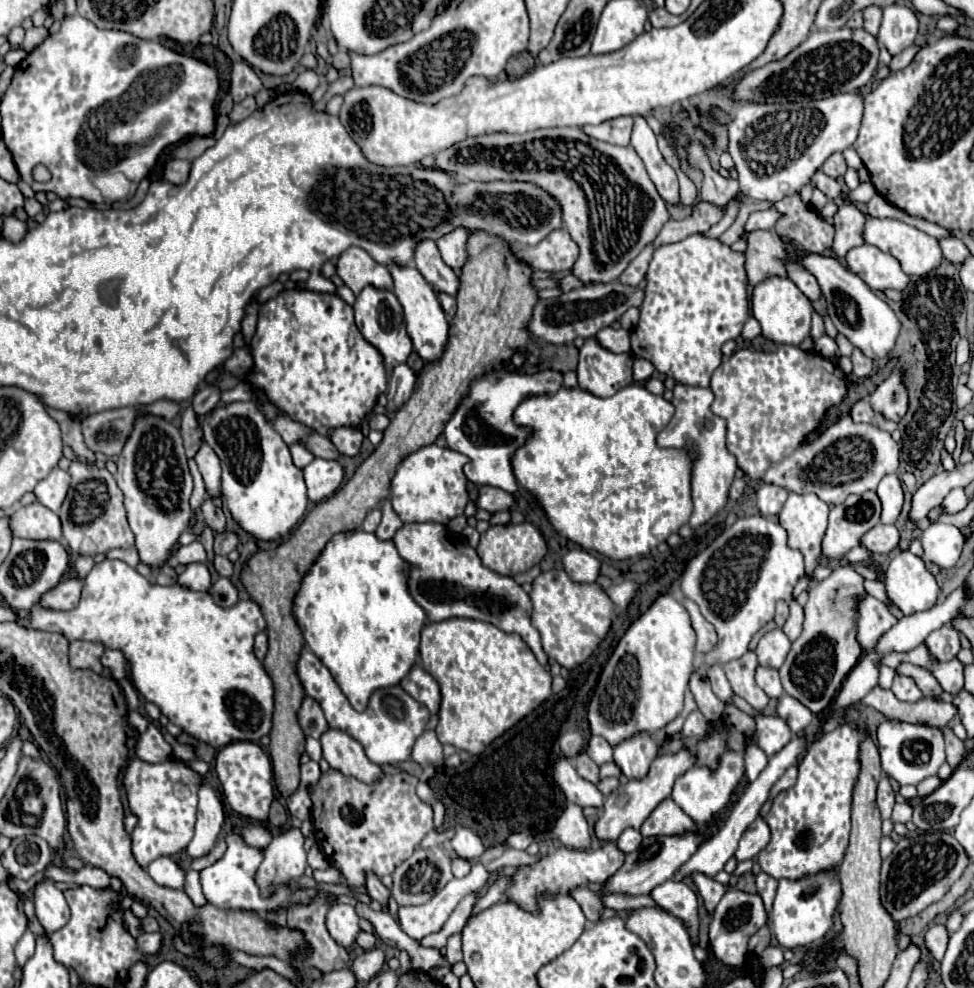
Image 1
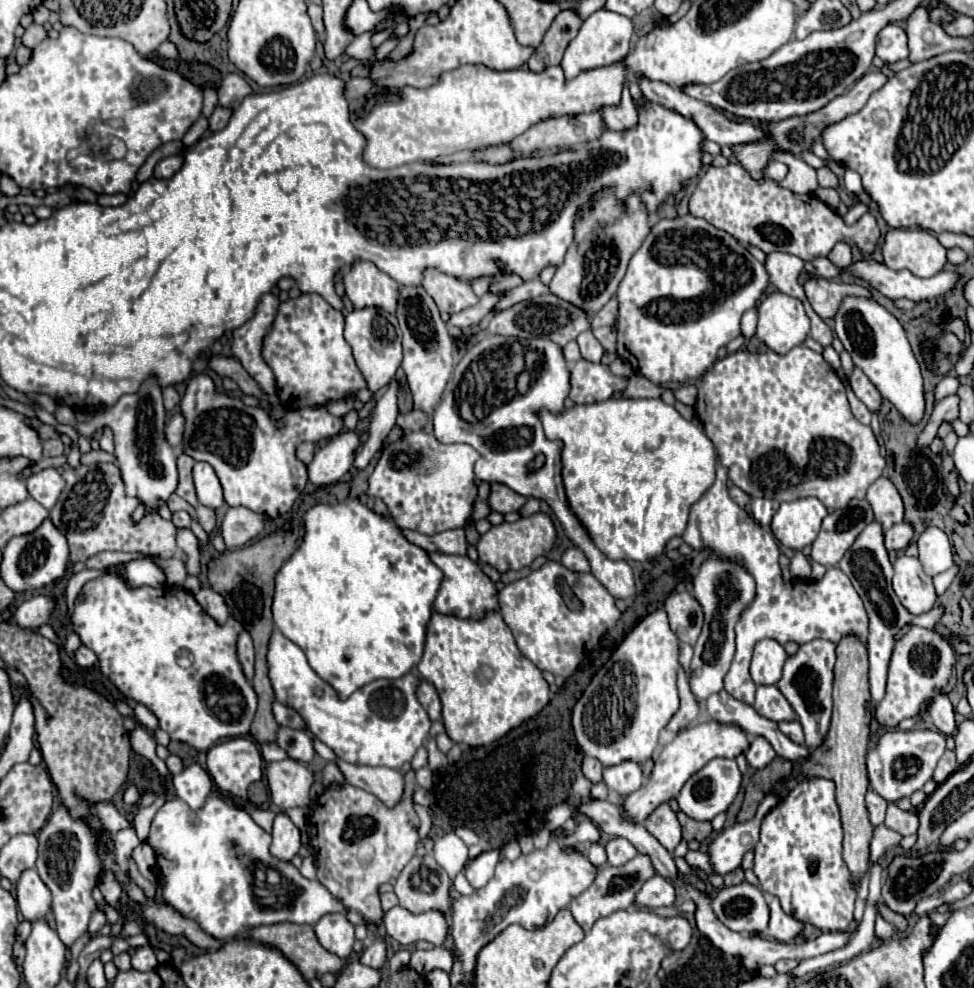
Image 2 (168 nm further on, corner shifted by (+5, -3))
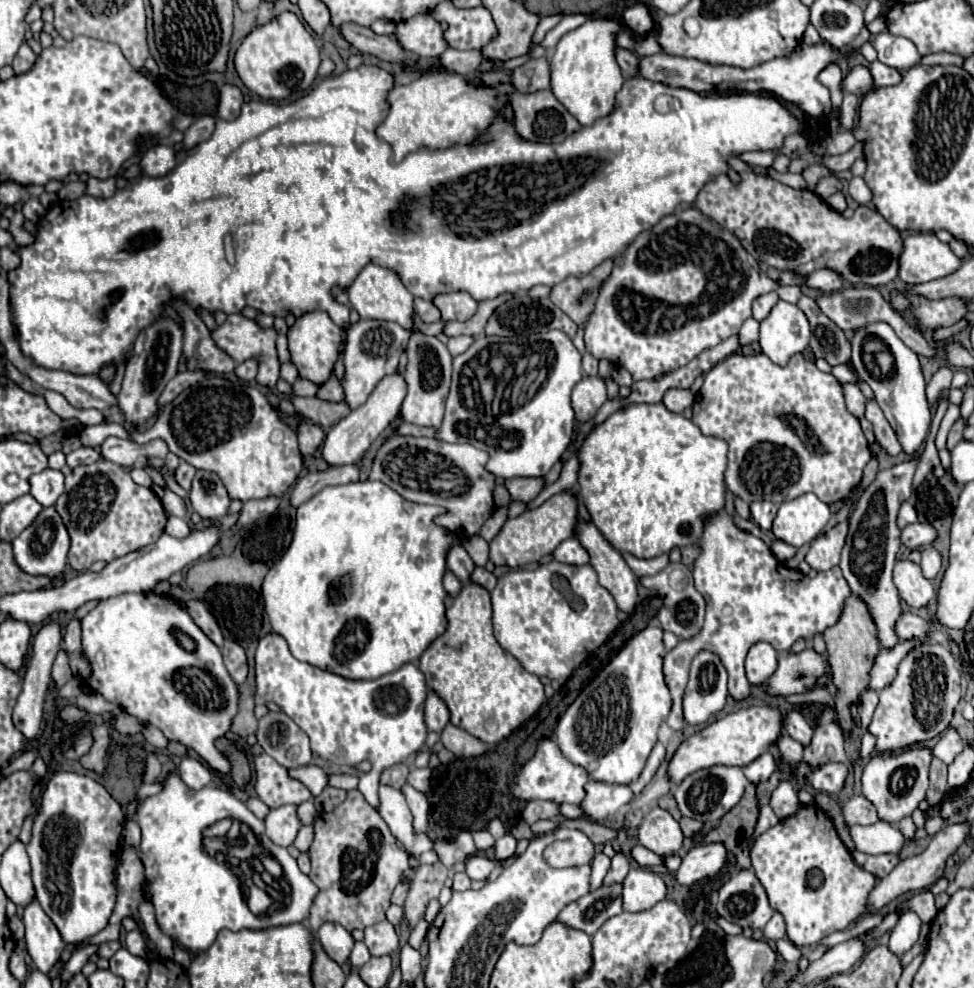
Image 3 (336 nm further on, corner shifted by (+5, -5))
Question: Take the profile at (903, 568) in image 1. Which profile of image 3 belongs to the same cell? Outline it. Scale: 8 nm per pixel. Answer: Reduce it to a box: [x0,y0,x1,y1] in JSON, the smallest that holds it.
[894,561,934,607]

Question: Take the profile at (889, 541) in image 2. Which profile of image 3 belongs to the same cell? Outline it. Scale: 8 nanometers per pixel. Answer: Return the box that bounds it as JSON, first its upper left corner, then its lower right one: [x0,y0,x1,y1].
[902,523,938,549]

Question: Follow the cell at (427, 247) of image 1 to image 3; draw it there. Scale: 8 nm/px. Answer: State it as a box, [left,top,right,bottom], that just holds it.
[434,291,478,321]

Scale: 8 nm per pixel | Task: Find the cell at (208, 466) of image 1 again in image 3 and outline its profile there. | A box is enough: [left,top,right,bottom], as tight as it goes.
[190,471,230,521]

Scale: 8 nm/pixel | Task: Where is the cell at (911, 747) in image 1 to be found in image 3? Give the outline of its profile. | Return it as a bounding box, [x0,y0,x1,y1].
[862,747,932,825]

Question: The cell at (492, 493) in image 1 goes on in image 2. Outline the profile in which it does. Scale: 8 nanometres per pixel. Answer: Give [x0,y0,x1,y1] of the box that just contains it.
[488,483,526,513]

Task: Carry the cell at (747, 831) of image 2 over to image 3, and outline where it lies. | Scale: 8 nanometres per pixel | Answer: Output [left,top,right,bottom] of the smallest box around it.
[676,843,726,885]

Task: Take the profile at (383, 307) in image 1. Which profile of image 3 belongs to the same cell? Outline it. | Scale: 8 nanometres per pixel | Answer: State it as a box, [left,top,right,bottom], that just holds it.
[340,319,410,411]

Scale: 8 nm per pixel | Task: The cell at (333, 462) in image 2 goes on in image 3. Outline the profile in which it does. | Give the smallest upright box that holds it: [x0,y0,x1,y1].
[322,371,406,465]

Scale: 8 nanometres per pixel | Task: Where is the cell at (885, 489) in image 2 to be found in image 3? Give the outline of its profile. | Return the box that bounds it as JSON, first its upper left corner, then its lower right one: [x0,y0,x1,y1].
[898,503,916,529]

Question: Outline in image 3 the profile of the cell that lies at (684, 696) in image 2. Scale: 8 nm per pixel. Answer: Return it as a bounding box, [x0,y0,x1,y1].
[664,511,850,731]

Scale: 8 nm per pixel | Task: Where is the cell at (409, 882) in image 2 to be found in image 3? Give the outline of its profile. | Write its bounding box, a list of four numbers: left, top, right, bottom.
[404,861,448,927]

